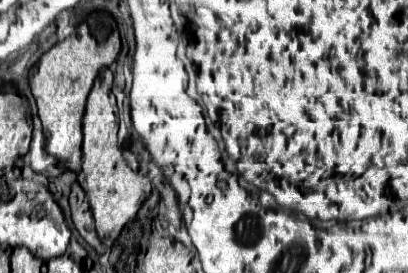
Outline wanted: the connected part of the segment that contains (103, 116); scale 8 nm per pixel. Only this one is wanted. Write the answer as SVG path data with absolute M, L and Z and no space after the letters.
M104 69L88 95L86 113L84 113L84 163L78 173L78 183L84 187L90 199L90 207L96 221L98 237L106 247L110 247L124 225L136 217L138 209L150 195L150 179L140 171L132 171L130 165L122 157L122 149L116 141L118 133L118 107L112 95L112 71Z

